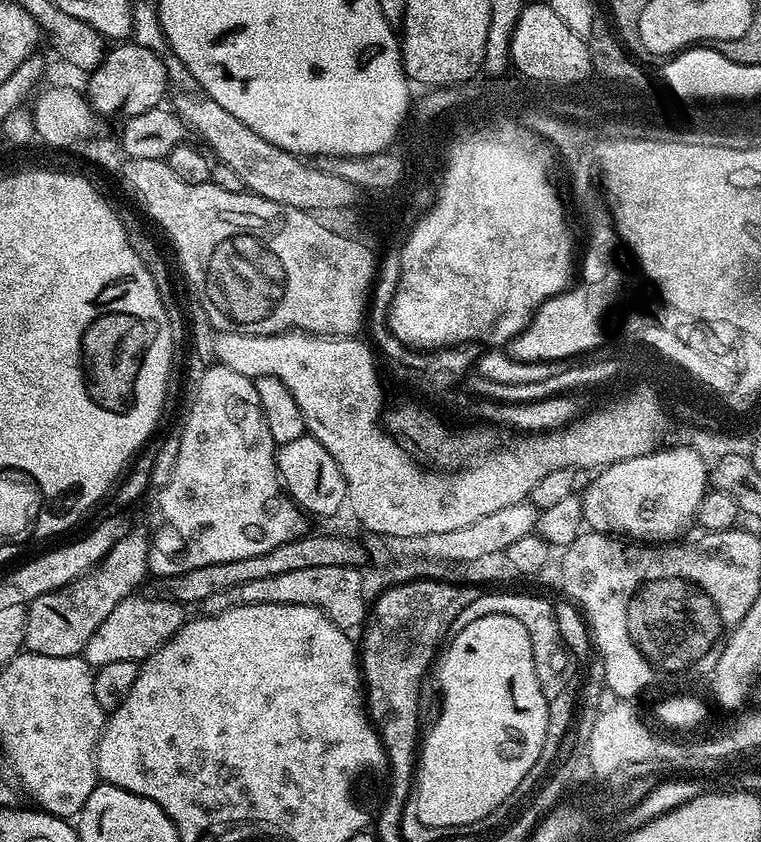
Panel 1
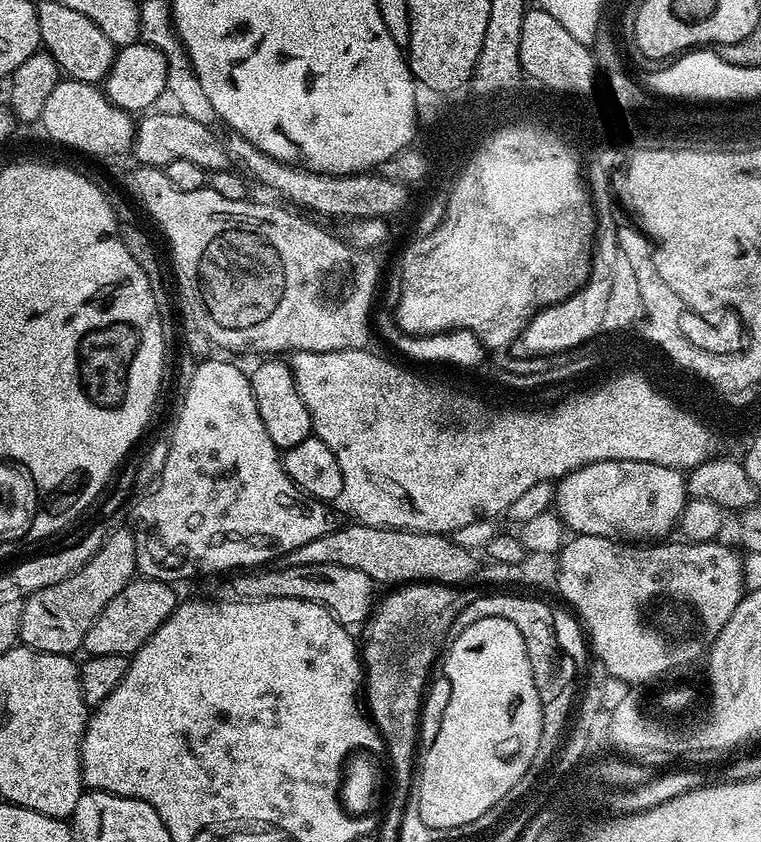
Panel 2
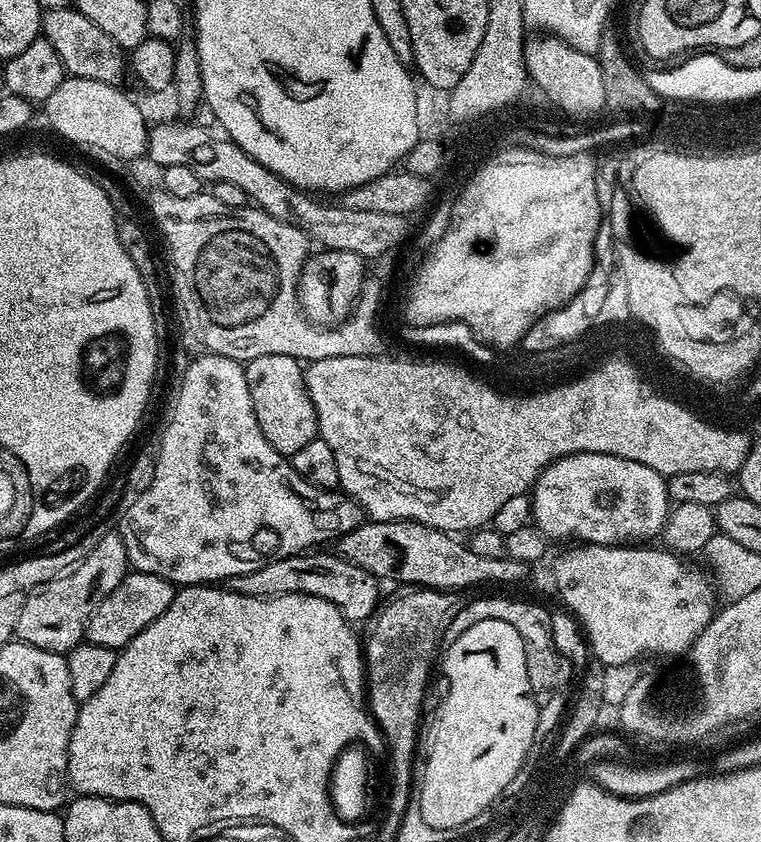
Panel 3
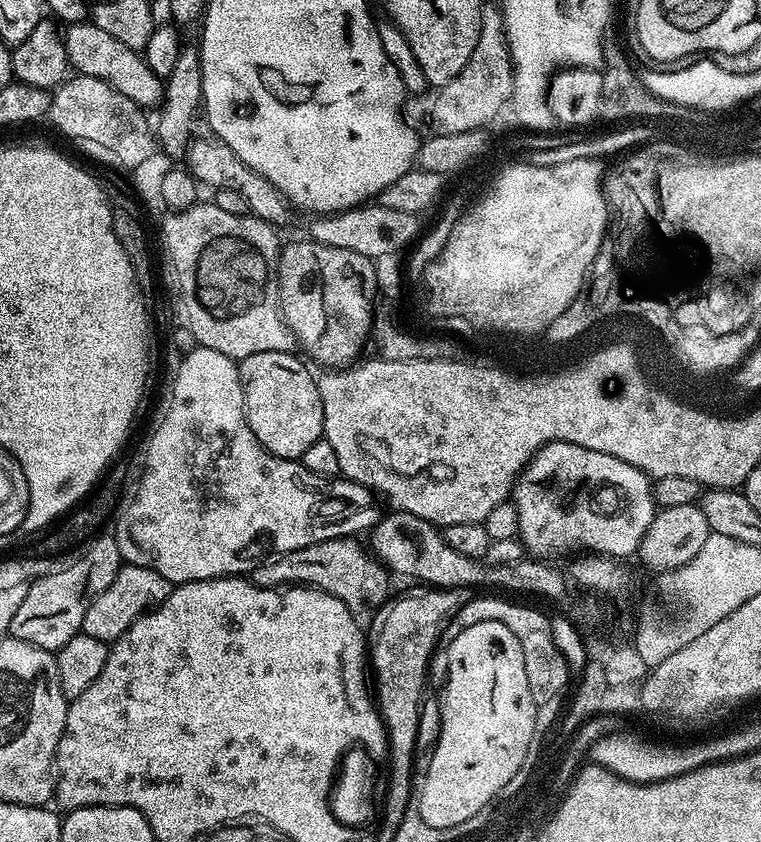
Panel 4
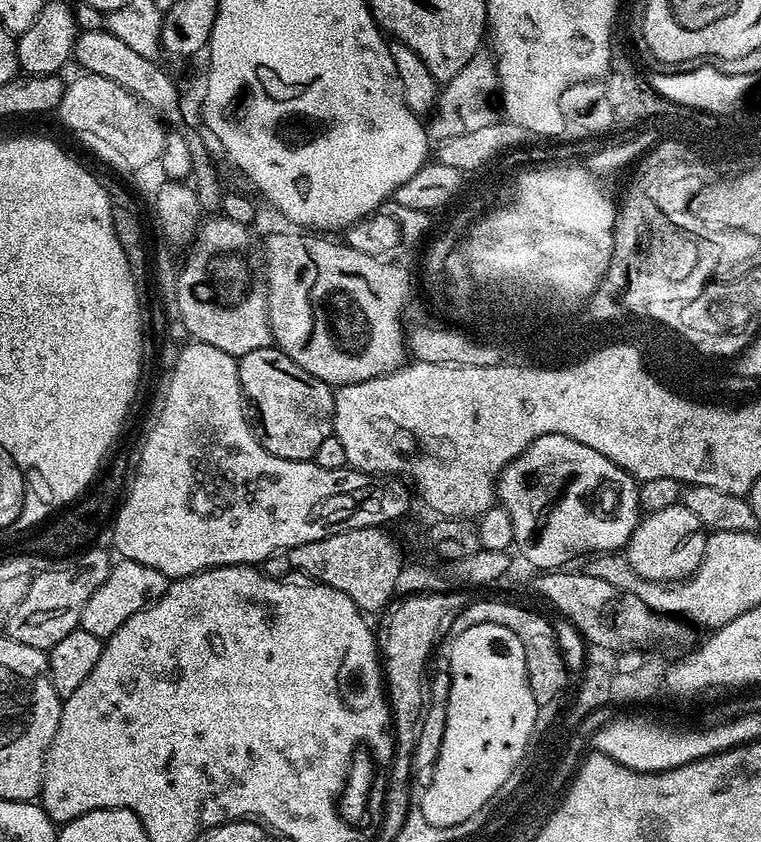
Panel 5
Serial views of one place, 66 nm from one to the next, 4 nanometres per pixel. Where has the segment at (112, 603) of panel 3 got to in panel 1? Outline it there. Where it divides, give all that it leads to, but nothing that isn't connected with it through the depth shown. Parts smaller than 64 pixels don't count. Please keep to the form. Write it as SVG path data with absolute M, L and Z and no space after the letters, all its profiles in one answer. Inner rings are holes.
M155 594L140 595L122 598L122 602L118 602L102 621L102 626L90 634L90 642L86 642L82 655L93 669L110 666L110 662L143 662L184 625L186 608L179 600L164 600Z

